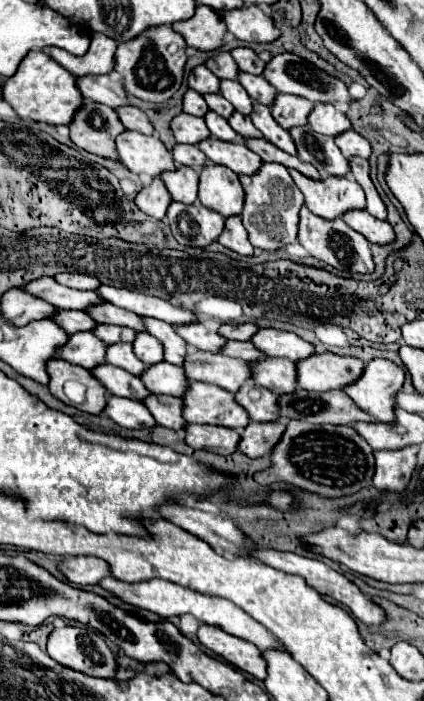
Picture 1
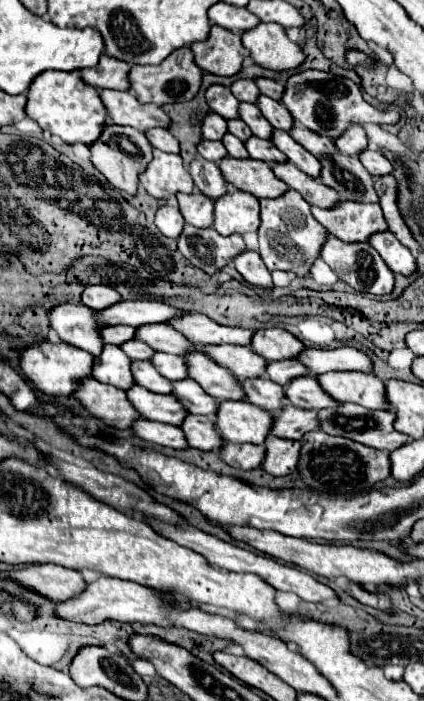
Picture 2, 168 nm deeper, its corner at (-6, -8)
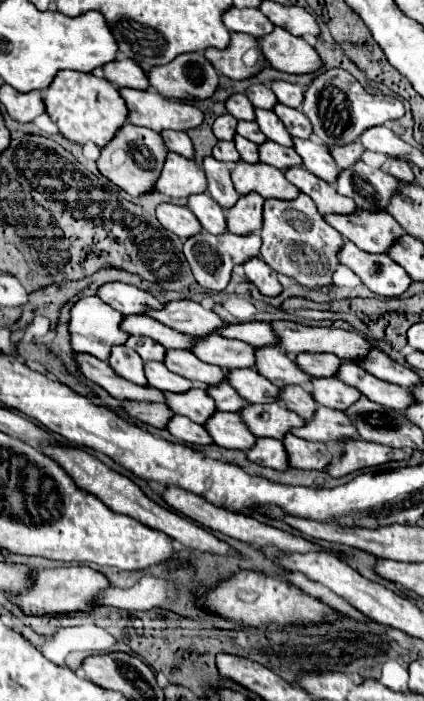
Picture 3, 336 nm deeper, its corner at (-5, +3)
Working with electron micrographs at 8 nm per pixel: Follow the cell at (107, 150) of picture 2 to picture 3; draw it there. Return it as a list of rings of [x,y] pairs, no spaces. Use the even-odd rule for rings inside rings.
[[[124,124],[124,128],[116,132],[116,136],[108,142],[108,146],[100,148],[98,170],[124,192],[132,196],[140,196],[154,188],[154,180],[160,176],[166,152],[168,150],[158,132],[152,132],[148,128],[140,128],[134,124]]]

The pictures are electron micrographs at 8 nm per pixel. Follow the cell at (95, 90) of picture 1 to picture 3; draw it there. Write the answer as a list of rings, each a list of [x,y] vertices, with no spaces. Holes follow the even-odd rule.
[[[118,88],[120,96],[128,104],[128,122],[136,126],[144,126],[150,130],[190,130],[200,126],[202,112],[186,102],[168,100],[148,90],[132,90],[132,88]]]

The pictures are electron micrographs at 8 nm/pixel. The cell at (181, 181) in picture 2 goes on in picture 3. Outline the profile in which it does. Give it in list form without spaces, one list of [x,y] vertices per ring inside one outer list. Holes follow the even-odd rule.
[[[168,152],[154,188],[172,198],[186,198],[206,190],[206,176],[194,160],[188,160],[178,152]]]

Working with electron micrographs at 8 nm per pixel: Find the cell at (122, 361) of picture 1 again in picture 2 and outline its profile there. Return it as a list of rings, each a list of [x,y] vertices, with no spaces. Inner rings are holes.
[[[135,361],[131,365],[131,371],[133,371],[137,385],[141,385],[153,393],[167,393],[167,395],[173,393],[173,383],[167,381],[165,377],[161,377],[151,361],[141,361],[141,363]]]

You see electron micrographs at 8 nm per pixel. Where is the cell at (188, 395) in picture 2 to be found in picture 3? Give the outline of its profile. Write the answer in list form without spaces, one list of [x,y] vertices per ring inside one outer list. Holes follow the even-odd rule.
[[[226,382],[226,384],[218,384],[218,388],[208,388],[204,386],[204,390],[208,392],[208,396],[212,396],[212,400],[216,400],[216,408],[218,410],[226,410],[226,412],[238,412],[240,408],[244,408],[248,402],[242,400],[234,388]]]

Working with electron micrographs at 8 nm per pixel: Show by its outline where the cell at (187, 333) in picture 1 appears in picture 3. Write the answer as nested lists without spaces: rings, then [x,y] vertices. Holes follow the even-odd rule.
[[[268,344],[268,348],[254,348],[256,352],[256,370],[266,376],[272,384],[308,384],[310,376],[304,374],[278,346]]]

